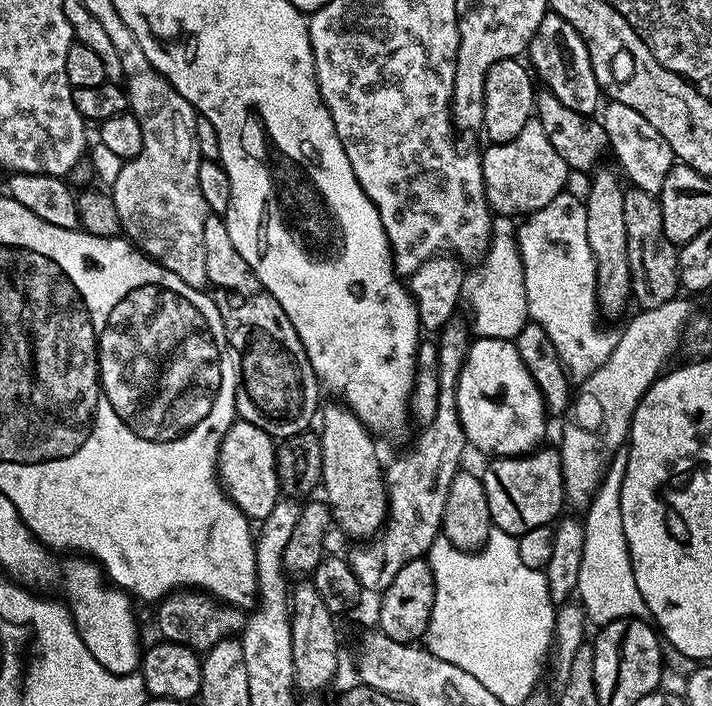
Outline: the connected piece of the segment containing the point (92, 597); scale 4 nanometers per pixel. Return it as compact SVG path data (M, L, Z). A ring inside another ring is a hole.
M76 558L68 564L68 597L66 603L71 611L72 619L76 622L76 629L80 631L80 637L86 642L86 646L110 670L115 676L133 675L142 664L142 647L140 648L140 632L136 629L136 616L132 613L133 597L129 596L123 588L113 586L106 579L101 565L92 558Z

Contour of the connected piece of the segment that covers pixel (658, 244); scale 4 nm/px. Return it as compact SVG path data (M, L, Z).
M631 186L623 187L623 209L625 211L627 257L630 263L634 300L644 310L660 310L675 298L680 288L677 277L679 255L675 243L671 242L664 230L663 212L659 201L648 192Z

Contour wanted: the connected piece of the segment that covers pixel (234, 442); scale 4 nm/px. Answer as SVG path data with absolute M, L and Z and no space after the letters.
M237 419L220 447L218 475L232 501L253 521L264 521L282 500L281 474L277 469L277 441L266 430Z

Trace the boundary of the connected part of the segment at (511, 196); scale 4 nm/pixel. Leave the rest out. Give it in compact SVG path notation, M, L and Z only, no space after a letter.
M531 119L522 126L522 130L510 142L505 144L489 143L488 149L482 152L480 165L484 175L484 189L488 199L488 207L493 213L511 218L524 218L533 212L542 210L553 198L565 191L564 183L568 180L570 169L568 163L550 146L550 138L546 138L546 130L542 130L542 122L538 119Z

